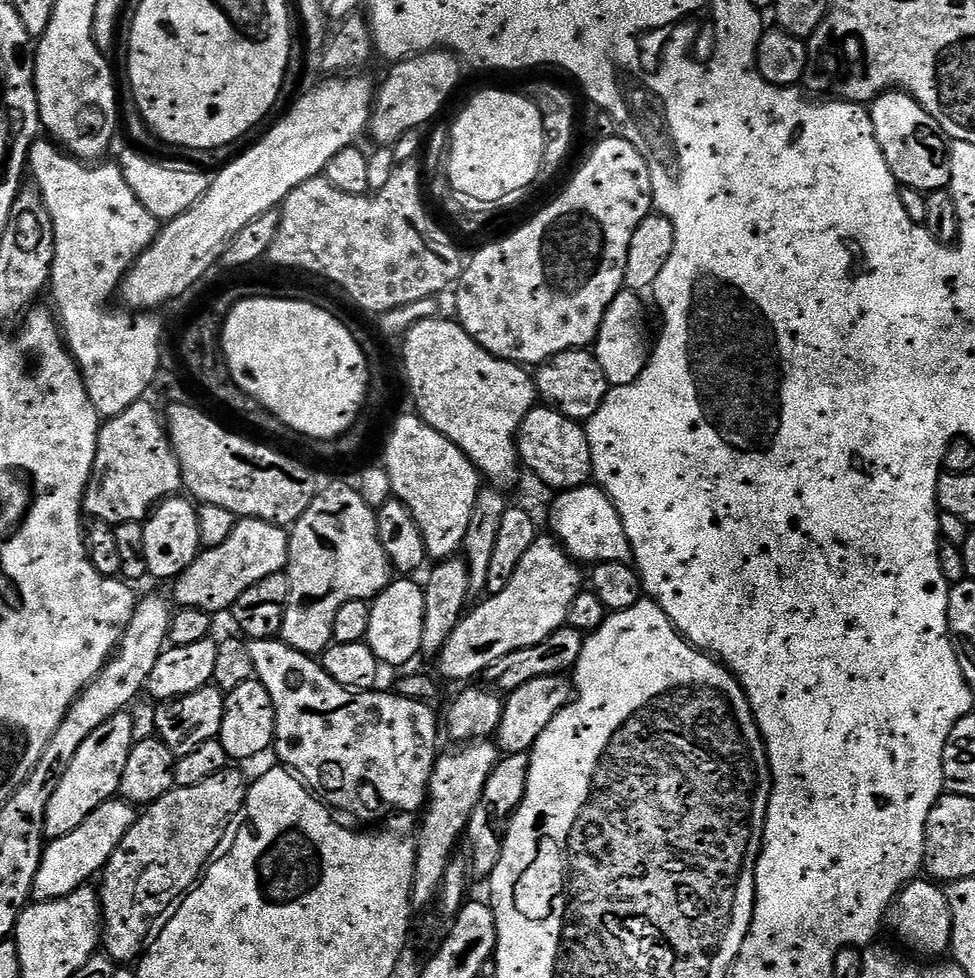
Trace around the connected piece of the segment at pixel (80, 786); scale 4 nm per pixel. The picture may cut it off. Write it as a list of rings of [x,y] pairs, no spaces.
[[[128,710],[114,714],[82,746],[78,746],[78,754],[74,754],[74,762],[62,774],[62,782],[58,782],[58,790],[54,790],[54,798],[50,798],[50,806],[46,806],[44,815],[44,834],[48,840],[57,840],[74,830],[74,826],[82,826],[86,818],[98,806],[113,799],[120,791],[122,770],[126,770],[126,758],[130,758],[133,740],[131,734],[132,718]]]

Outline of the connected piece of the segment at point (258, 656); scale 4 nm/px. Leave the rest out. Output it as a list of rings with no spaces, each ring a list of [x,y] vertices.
[[[279,638],[270,640],[248,640],[250,646],[250,658],[254,658],[255,679],[266,686],[270,698],[274,702],[276,711],[276,739],[274,741],[274,752],[280,755],[279,763],[283,767],[291,770],[319,799],[328,805],[329,809],[337,813],[349,812],[352,816],[357,816],[360,820],[372,820],[380,811],[384,804],[389,804],[392,808],[397,808],[400,812],[419,813],[425,807],[428,798],[428,785],[432,782],[432,771],[438,759],[436,752],[436,739],[442,736],[442,728],[436,725],[436,712],[431,703],[425,702],[419,698],[411,696],[401,696],[395,691],[380,692],[381,690],[369,690],[366,692],[357,692],[350,688],[344,688],[330,674],[326,674],[323,663],[319,659],[307,656],[304,652],[299,652],[285,644]]]

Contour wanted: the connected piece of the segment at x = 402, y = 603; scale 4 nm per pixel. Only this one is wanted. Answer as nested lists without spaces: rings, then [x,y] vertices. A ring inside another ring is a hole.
[[[396,578],[371,601],[370,630],[366,643],[372,647],[381,665],[408,664],[422,649],[422,622],[424,621],[424,590],[412,578]]]

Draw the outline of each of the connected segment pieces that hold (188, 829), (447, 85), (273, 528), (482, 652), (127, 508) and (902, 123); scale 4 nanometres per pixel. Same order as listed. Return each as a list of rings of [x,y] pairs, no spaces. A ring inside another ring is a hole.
[[[232,771],[214,774],[214,778],[198,782],[198,786],[175,787],[158,798],[158,802],[147,805],[137,815],[126,838],[122,838],[118,850],[114,850],[114,854],[108,859],[102,873],[104,889],[101,887],[98,895],[102,909],[102,948],[113,961],[132,962],[142,956],[147,944],[158,931],[155,920],[164,911],[167,913],[185,893],[197,885],[213,858],[227,857],[235,849],[236,830],[242,820],[250,784],[247,779],[244,781],[242,773]]]
[[[433,50],[409,56],[391,65],[392,73],[384,80],[384,85],[379,85],[372,105],[372,118],[370,121],[370,136],[373,136],[380,146],[395,146],[399,140],[410,130],[424,128],[427,120],[432,120],[444,108],[444,103],[452,96],[452,91],[460,84],[460,64],[451,51]]]
[[[241,519],[230,534],[230,538],[226,538],[226,542],[222,542],[222,546],[204,548],[196,557],[196,561],[181,576],[176,577],[174,581],[175,603],[180,608],[197,608],[213,614],[219,614],[223,608],[224,611],[231,609],[232,605],[236,603],[236,599],[250,586],[262,582],[262,578],[270,578],[270,574],[278,574],[287,569],[288,538],[289,533],[281,525],[271,524],[265,520]]]
[[[537,535],[534,546],[530,546],[522,562],[518,562],[518,570],[514,570],[514,578],[510,578],[506,590],[484,598],[452,631],[438,657],[440,672],[446,679],[479,677],[491,664],[498,662],[498,658],[534,646],[567,625],[570,602],[574,602],[582,590],[581,565],[568,555],[555,535],[547,535]]]
[[[145,398],[130,410],[105,419],[100,426],[94,466],[84,491],[84,512],[93,520],[113,526],[122,522],[145,521],[165,498],[181,491],[180,463],[168,436],[165,417]]]
[[[899,90],[883,92],[881,96],[877,96],[875,100],[871,101],[870,111],[878,138],[878,146],[882,146],[882,154],[886,158],[897,184],[906,188],[913,188],[923,194],[949,187],[951,182],[950,141],[944,135],[942,126],[938,126],[938,122],[934,122],[930,113],[910,93]]]

